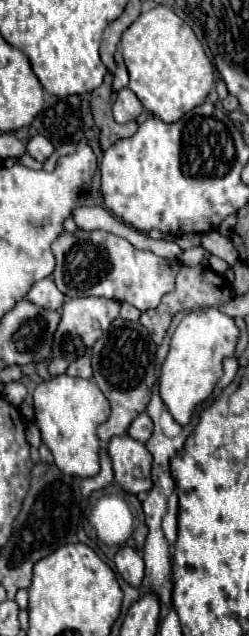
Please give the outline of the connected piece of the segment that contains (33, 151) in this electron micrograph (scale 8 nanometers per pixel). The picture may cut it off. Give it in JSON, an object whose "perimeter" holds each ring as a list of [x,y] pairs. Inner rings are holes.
{"perimeter":[[[42,134],[32,136],[30,142],[28,142],[28,146],[26,146],[26,150],[28,150],[28,154],[30,154],[32,158],[36,158],[38,162],[44,162],[48,156],[54,154],[52,142],[50,142],[46,136],[42,136]]]}

